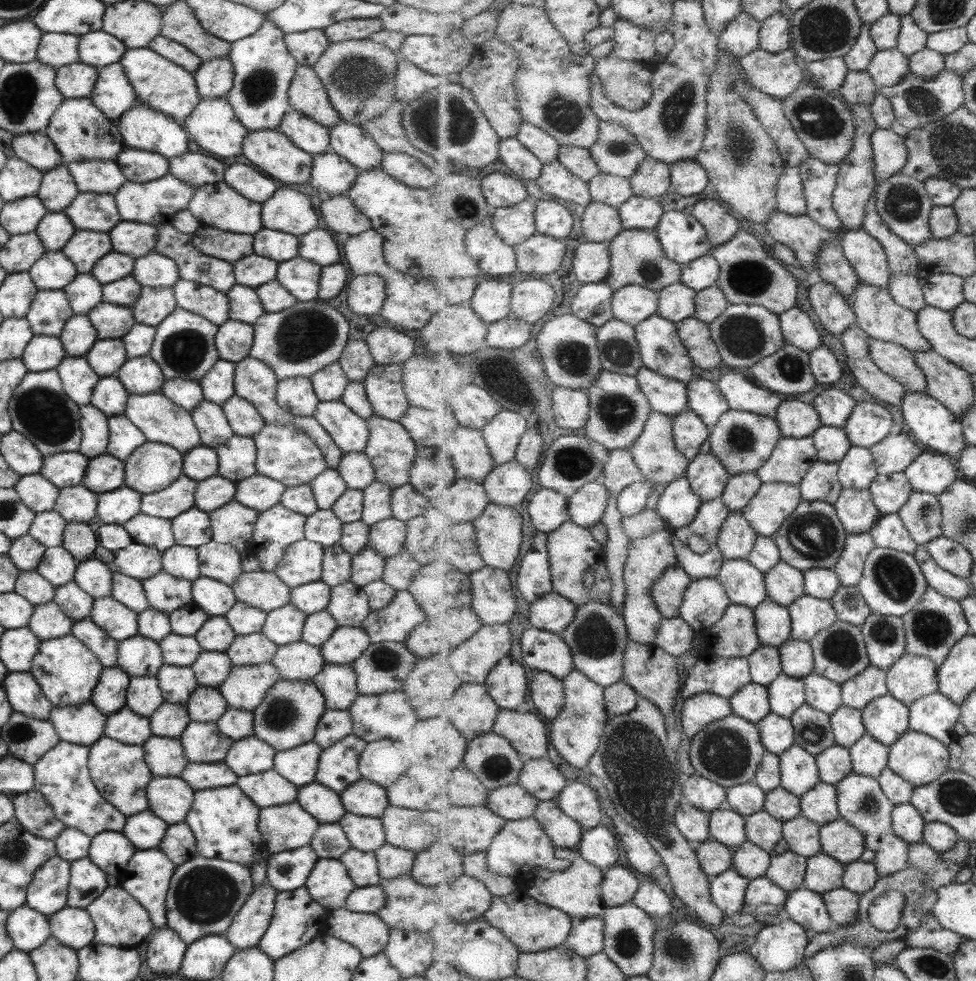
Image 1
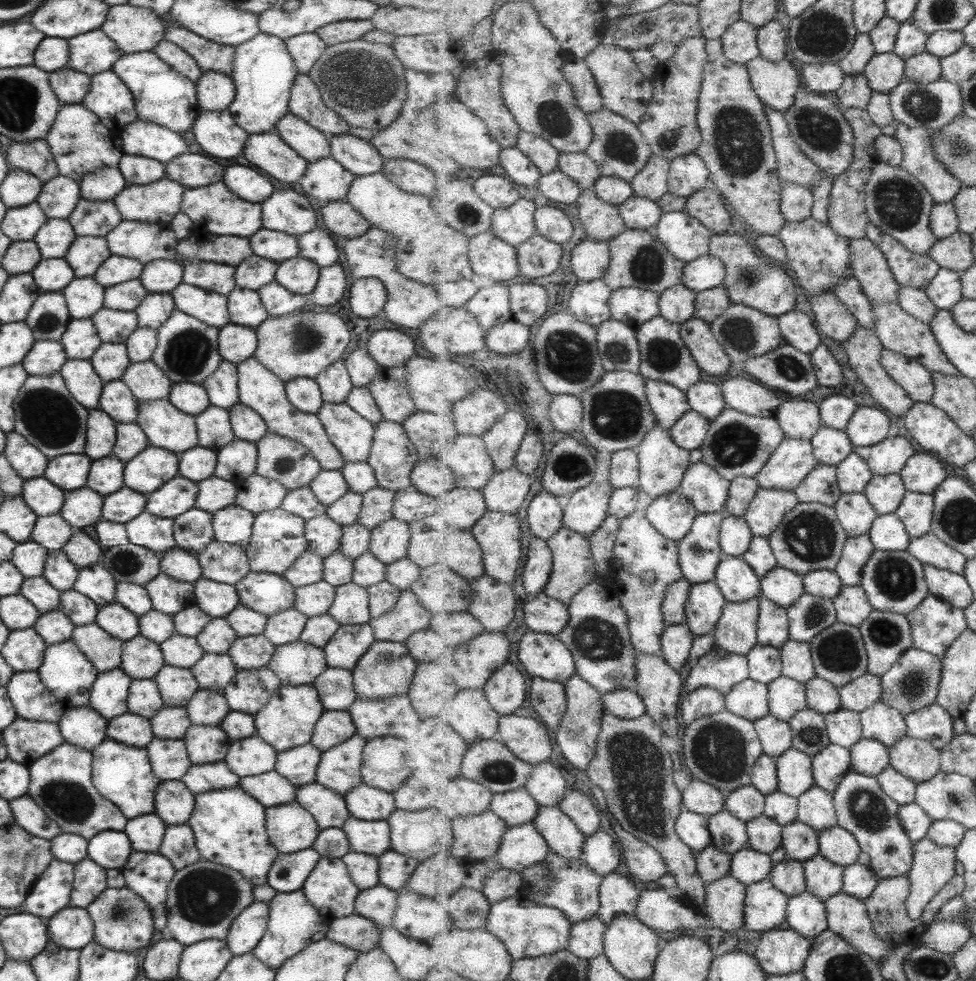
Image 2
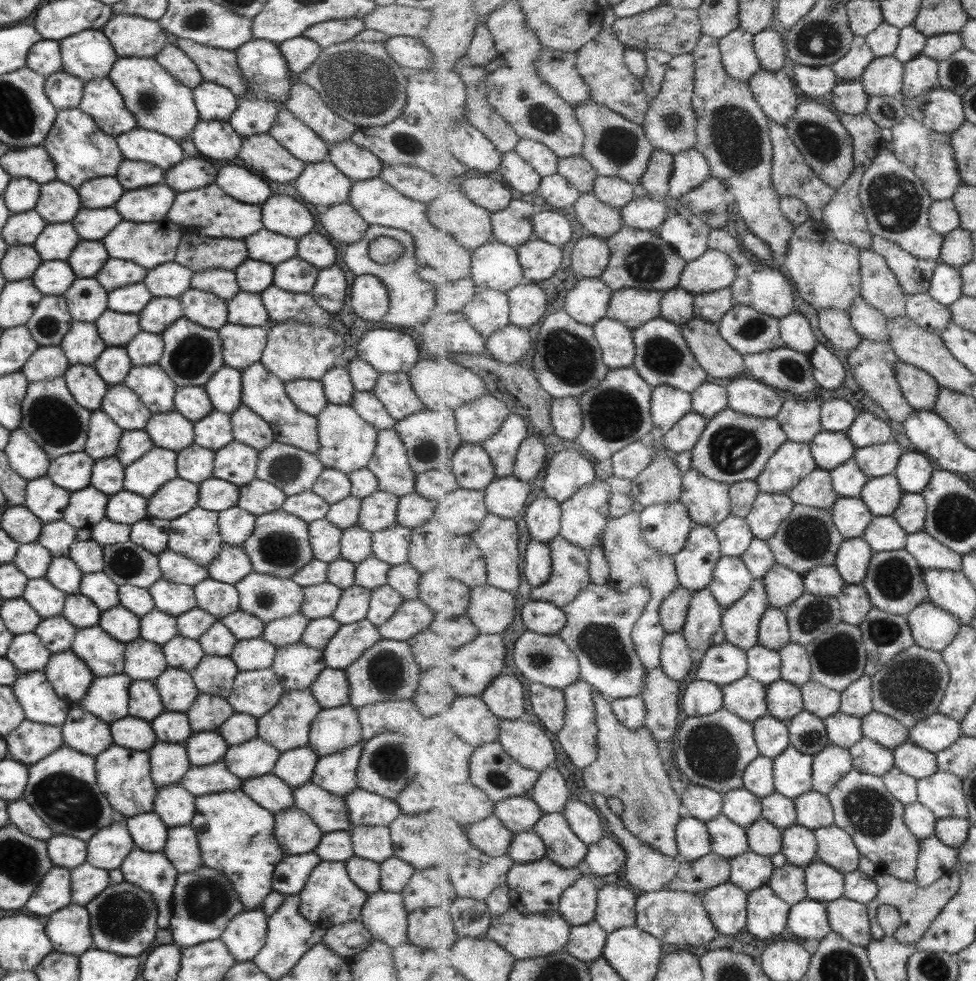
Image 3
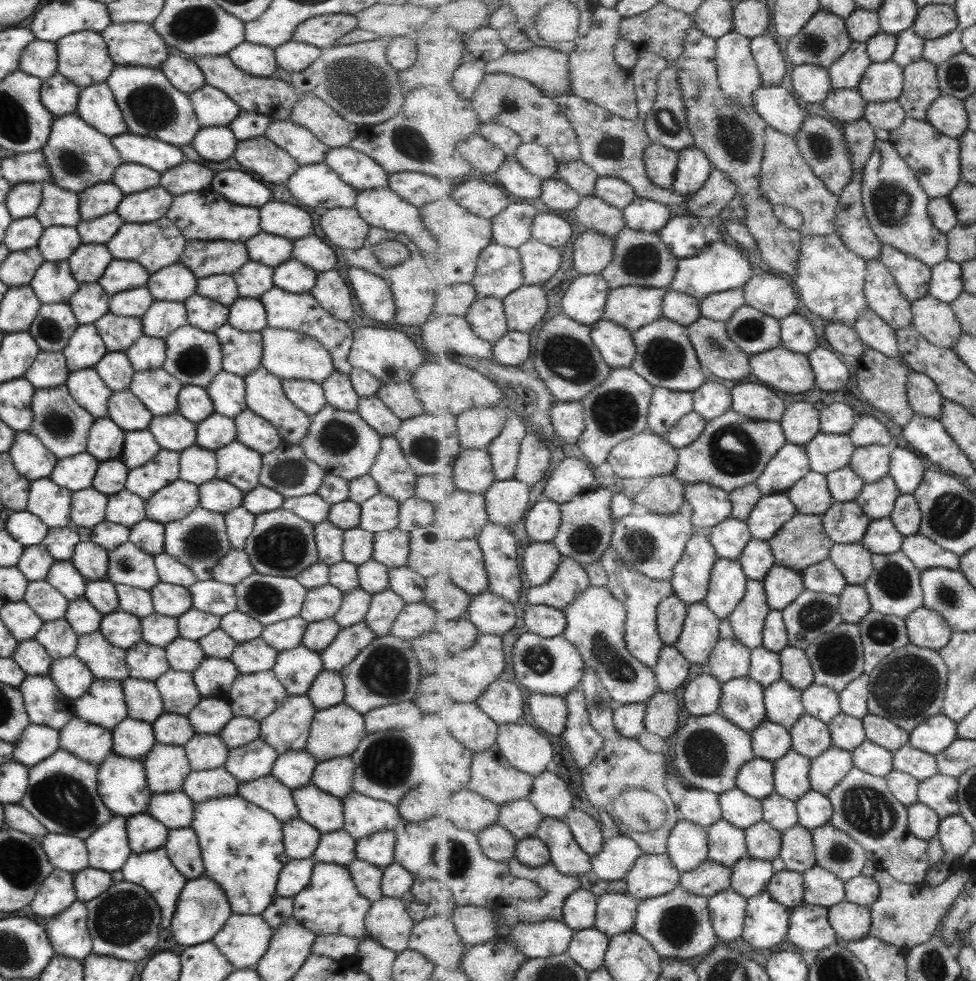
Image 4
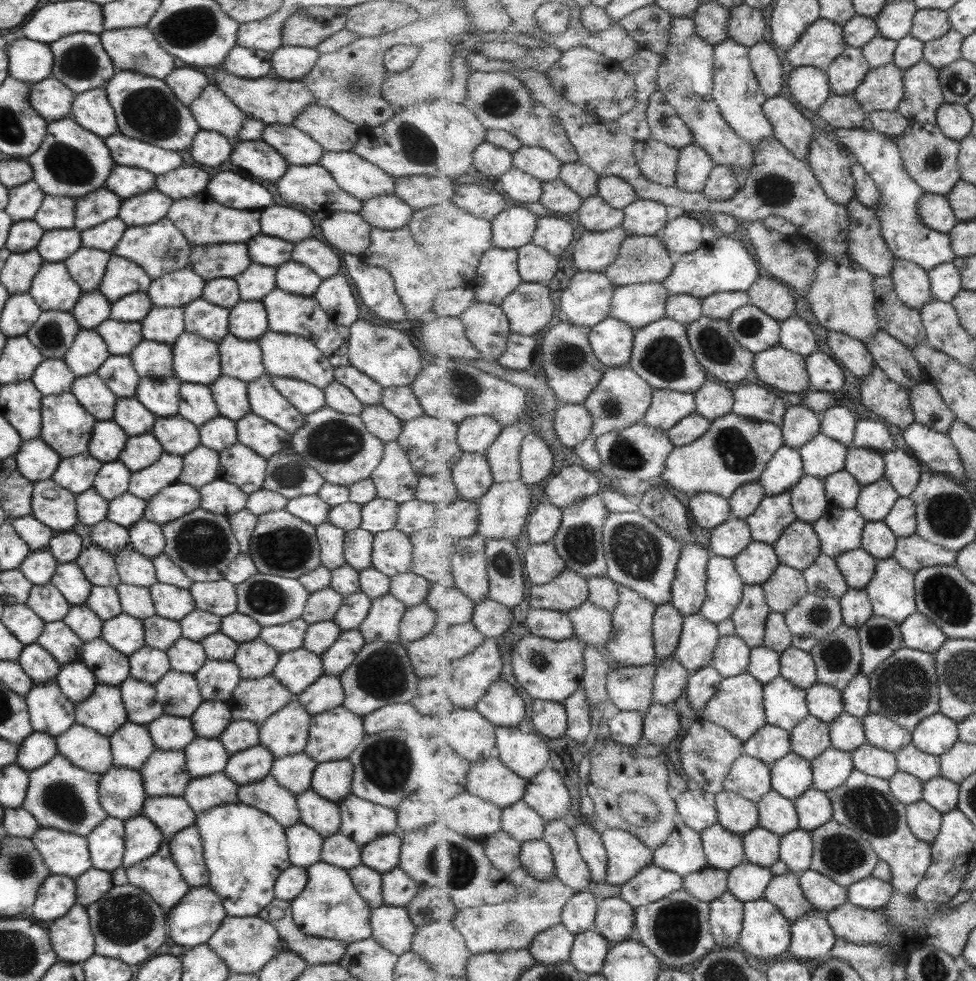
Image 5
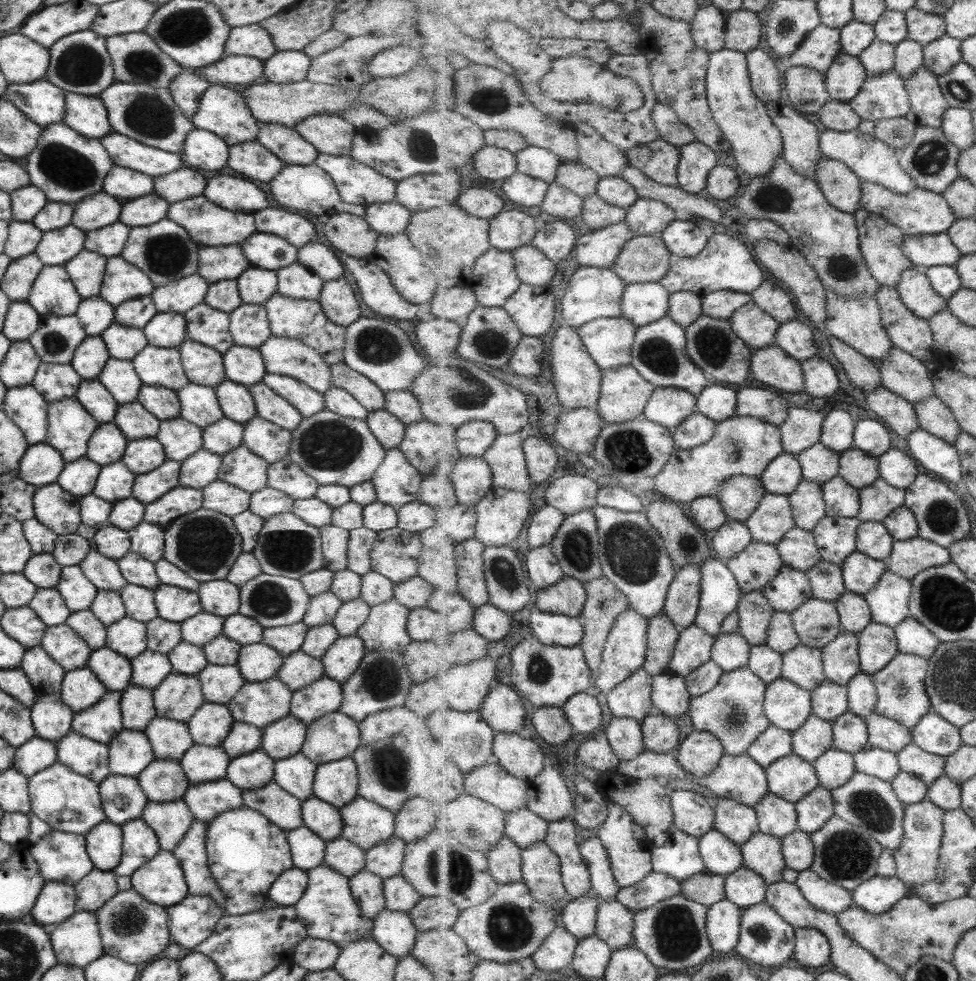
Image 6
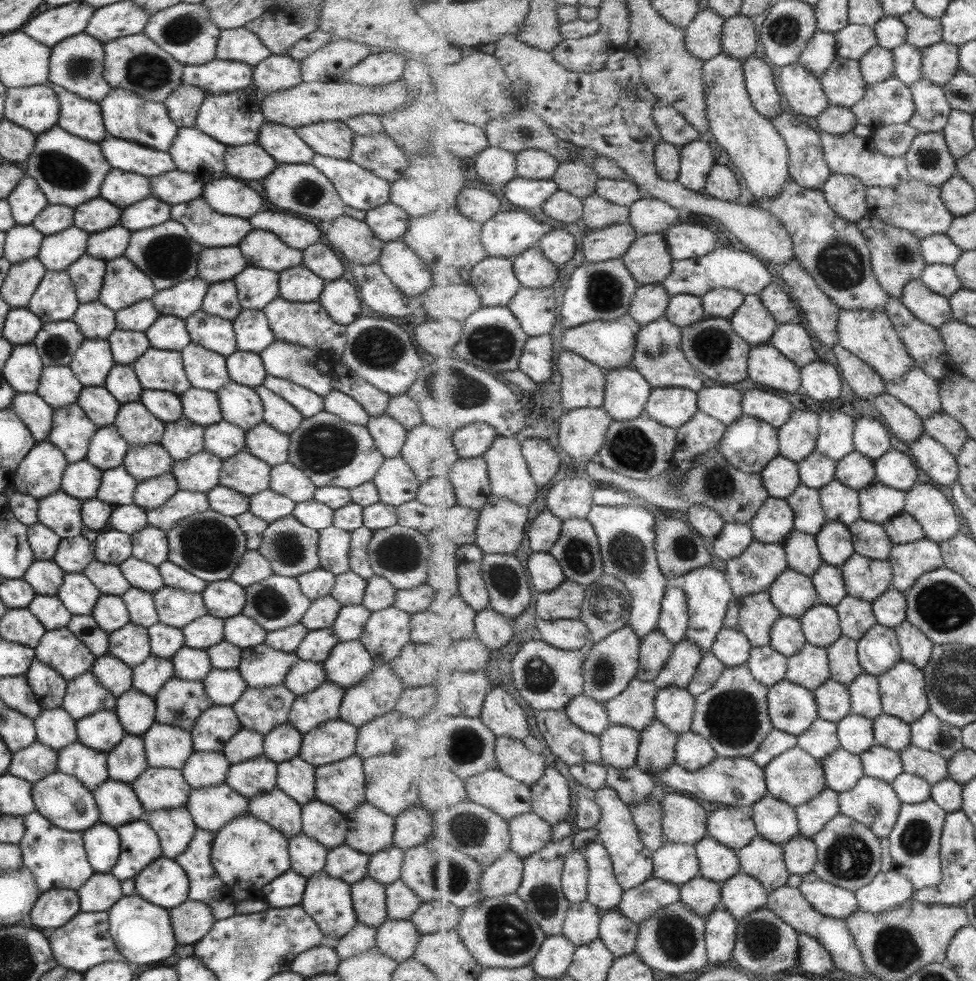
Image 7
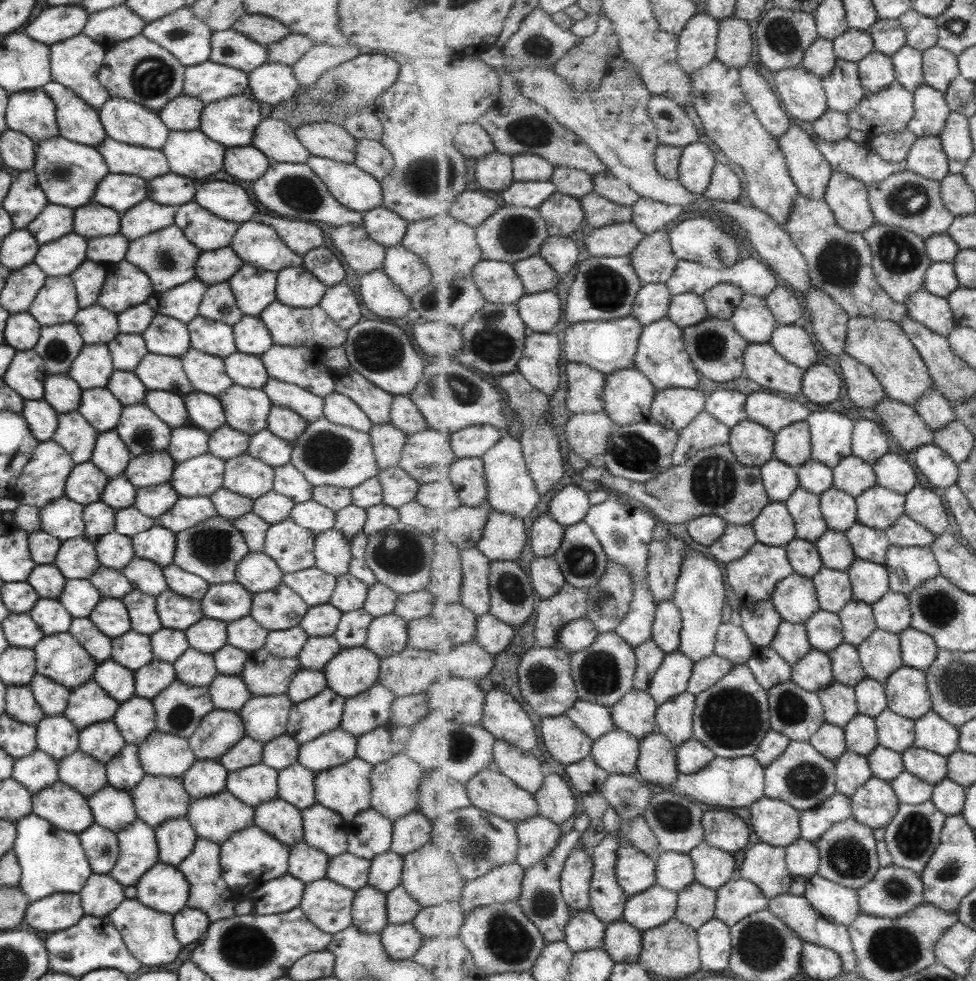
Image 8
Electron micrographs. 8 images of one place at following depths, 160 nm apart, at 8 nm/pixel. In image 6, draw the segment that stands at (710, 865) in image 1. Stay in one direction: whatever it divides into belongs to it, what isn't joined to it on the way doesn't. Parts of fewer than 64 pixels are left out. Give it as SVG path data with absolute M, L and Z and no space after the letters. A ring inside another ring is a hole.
M708 871L693 875L682 881L682 894L705 906L713 906L726 899L726 878L727 875Z

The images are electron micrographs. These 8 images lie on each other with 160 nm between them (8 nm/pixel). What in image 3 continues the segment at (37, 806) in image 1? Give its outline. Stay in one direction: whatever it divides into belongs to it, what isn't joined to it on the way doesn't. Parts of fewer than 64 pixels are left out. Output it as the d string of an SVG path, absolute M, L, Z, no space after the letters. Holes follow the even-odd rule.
M21 798L6 804L8 820L23 834L35 840L46 841L53 836L49 827L32 811L32 808Z

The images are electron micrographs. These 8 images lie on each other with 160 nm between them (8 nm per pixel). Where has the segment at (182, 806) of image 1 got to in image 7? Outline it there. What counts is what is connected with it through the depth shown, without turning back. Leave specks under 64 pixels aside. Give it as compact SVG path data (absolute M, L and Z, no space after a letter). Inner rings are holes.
M184 806L147 812L143 818L158 836L162 856L171 860L187 848L196 829Z

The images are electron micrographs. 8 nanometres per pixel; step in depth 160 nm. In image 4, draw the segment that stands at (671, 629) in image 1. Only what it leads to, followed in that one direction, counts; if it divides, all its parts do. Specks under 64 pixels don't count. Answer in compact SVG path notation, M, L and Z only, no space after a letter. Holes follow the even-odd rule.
M665 645L654 672L659 690L674 692L691 676L691 663L675 645Z

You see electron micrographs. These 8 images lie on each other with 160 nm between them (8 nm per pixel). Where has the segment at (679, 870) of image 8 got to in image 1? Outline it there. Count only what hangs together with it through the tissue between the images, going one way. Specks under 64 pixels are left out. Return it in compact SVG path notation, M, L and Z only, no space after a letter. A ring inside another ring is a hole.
M687 800L677 806L676 825L692 845L704 843L711 838L709 813L693 806Z

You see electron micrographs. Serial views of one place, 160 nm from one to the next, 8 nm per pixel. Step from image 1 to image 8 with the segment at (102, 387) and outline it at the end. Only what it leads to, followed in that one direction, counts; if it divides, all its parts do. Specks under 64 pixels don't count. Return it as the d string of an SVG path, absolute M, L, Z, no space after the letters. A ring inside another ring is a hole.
M143 403L122 406L114 432L131 457L167 449L171 428L158 419Z

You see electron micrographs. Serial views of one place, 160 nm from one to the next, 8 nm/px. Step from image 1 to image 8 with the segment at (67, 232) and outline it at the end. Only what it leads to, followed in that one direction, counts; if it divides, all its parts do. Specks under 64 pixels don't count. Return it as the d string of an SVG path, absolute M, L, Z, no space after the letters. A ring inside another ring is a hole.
M71 232L38 245L33 264L49 276L68 276L86 260L86 240Z

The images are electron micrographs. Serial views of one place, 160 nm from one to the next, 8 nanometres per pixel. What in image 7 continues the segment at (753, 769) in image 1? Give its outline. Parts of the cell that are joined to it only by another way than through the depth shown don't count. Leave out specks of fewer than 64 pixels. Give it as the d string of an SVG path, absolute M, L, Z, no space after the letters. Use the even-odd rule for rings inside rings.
M693 730L679 735L677 764L683 768L696 771L711 764L718 757L716 749L704 736Z

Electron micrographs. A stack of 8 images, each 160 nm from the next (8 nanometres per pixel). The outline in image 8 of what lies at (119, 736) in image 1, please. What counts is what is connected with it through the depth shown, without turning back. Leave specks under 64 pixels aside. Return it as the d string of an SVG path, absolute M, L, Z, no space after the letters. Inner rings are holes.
M126 744L113 756L111 760L104 763L106 770L106 781L109 786L117 790L128 791L133 788L144 775L138 756L137 746Z

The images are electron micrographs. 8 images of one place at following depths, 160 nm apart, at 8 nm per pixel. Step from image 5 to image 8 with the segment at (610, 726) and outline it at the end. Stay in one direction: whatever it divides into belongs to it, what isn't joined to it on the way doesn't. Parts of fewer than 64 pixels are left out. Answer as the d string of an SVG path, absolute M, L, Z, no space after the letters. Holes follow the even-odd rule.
M619 728L593 743L591 756L610 774L633 774L638 770L640 739Z

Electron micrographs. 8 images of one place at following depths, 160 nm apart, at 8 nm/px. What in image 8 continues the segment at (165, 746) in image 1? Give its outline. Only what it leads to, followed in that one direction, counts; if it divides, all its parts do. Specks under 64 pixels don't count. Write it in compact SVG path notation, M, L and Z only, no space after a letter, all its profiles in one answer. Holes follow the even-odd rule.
M144 774L143 778L133 788L128 790L131 797L136 818L144 822L149 828L157 828L170 818L186 816L189 795L184 791L180 778L168 776L153 776Z

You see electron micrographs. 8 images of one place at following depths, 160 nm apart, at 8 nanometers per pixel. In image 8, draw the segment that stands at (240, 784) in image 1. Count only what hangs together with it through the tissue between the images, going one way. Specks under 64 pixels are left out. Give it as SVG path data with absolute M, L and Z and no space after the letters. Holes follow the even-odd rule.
M280 798L255 806L253 825L288 848L303 840L301 811Z

